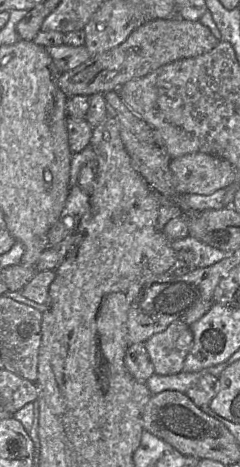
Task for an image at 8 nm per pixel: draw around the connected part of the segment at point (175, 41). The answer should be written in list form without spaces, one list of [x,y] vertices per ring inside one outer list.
[[[181,17],[154,19],[141,24],[117,47],[91,57],[73,70],[62,73],[58,86],[68,98],[118,91],[119,87],[130,80],[142,78],[171,62],[205,54],[218,43],[219,40],[210,29],[199,21],[189,21]]]

